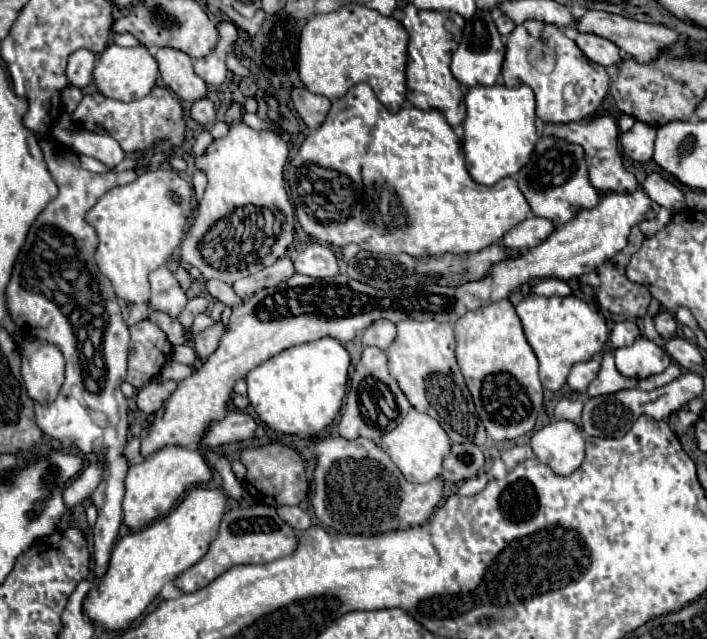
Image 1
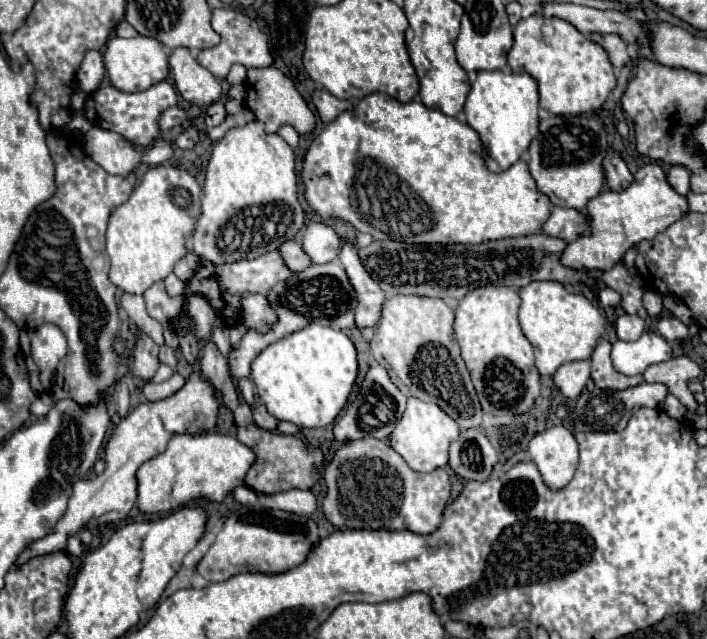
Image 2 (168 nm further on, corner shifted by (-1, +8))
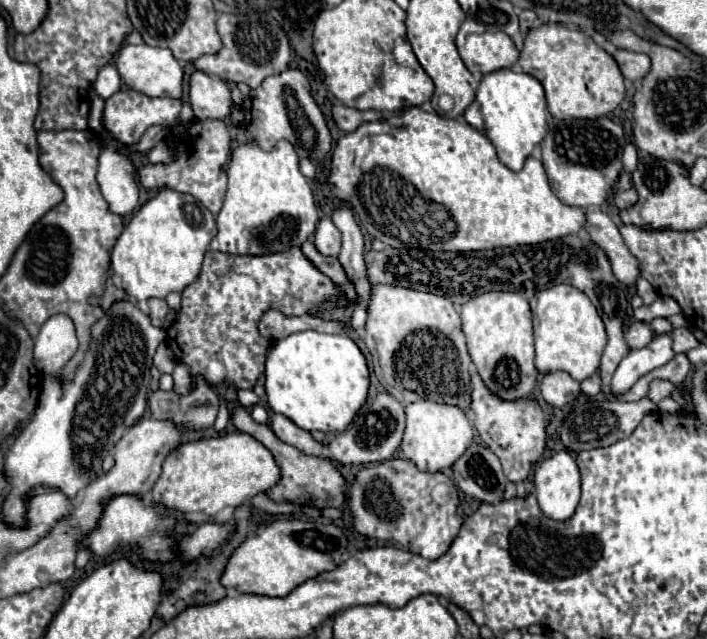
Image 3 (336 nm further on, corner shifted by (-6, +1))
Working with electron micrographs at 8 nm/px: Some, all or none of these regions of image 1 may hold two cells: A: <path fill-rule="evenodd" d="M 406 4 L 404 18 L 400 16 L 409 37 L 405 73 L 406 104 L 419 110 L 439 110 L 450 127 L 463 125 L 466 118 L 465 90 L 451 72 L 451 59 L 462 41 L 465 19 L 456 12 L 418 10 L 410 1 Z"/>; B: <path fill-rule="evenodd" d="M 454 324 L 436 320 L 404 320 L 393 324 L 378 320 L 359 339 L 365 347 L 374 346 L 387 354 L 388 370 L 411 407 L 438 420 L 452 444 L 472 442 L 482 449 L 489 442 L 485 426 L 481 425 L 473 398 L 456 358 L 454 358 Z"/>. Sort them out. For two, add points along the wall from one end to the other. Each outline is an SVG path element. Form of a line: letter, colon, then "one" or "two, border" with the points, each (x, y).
A: one
B: two, border (395, 324), (397, 333), (392, 343), (384, 350)

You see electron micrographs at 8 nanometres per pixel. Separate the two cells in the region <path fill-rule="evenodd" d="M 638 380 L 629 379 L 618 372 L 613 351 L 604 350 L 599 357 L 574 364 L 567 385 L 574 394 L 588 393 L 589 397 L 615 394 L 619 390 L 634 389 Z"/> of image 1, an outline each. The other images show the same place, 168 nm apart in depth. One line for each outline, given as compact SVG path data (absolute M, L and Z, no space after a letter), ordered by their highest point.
M604 350L604 353L599 358L601 359L601 367L598 376L586 389L589 397L615 394L619 390L637 387L638 380L629 379L618 372L612 350Z
M594 357L593 360L587 362L579 362L574 364L570 369L567 385L574 394L584 393L590 383L598 376L601 367L601 359Z

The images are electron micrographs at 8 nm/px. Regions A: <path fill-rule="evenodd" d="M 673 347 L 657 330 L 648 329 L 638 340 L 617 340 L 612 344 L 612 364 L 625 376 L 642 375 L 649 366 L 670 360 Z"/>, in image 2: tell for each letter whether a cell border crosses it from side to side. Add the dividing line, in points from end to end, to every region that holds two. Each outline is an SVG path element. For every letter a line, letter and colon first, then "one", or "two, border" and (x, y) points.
A: one

